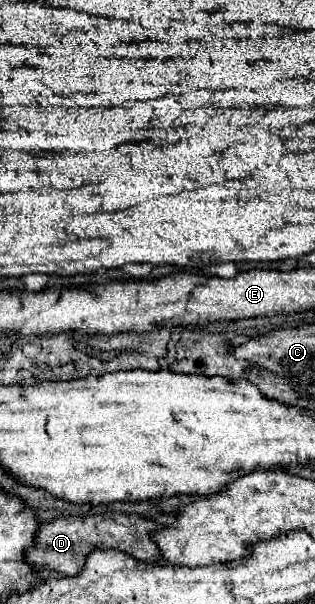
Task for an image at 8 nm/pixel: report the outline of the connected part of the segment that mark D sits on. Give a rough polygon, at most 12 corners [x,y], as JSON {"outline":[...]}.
{"outline":[[103,513],[43,523],[27,559],[65,575],[93,549],[161,563],[143,515]]}

